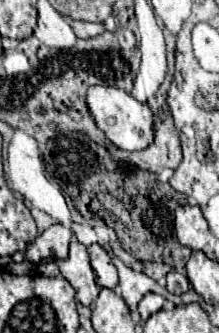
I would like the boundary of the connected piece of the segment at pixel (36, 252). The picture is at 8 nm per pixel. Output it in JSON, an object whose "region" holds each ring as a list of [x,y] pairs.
{"region":[[[54,224],[50,226],[44,234],[40,234],[34,244],[28,244],[26,250],[26,258],[30,262],[40,262],[46,256],[54,256],[54,258],[66,258],[68,256],[68,244],[74,238],[74,232],[70,230],[70,226],[64,224]]]}

